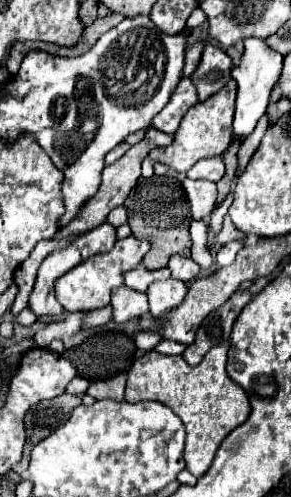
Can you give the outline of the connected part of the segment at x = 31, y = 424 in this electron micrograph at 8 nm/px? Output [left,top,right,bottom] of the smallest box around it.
[17,393,81,473]

